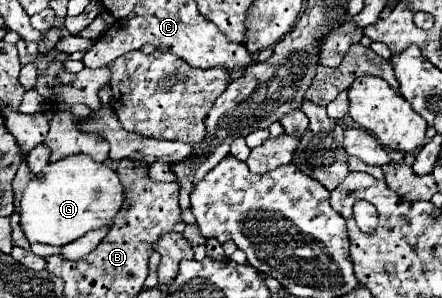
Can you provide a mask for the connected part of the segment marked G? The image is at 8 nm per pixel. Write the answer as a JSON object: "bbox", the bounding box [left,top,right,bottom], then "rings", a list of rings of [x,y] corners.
{"bbox":[19,154,125,246],"rings":[[[75,154],[55,164],[47,164],[25,188],[21,196],[19,224],[31,244],[65,246],[85,232],[111,222],[125,204],[125,190],[115,170],[91,160],[91,156]]]}

